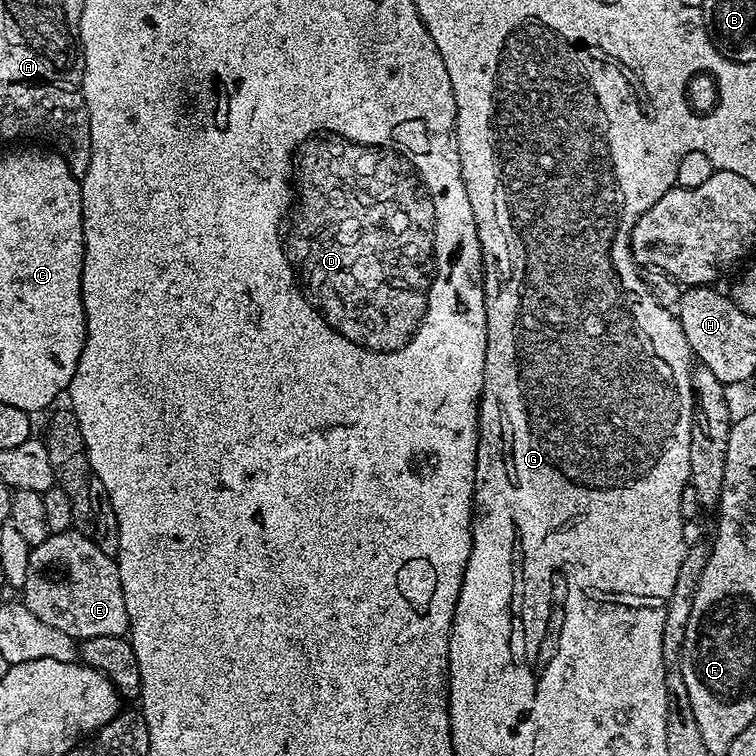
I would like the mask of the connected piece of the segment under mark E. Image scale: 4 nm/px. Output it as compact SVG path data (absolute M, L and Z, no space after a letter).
M69 530L66 532L54 532L48 535L46 542L42 542L36 548L32 549L30 554L30 562L26 570L26 582L22 589L22 603L25 608L30 610L30 614L34 614L34 618L38 618L42 622L46 622L46 626L54 626L58 630L62 630L62 634L70 634L70 638L74 641L82 641L86 638L103 638L105 634L111 636L128 636L128 615L126 614L126 598L122 598L122 578L120 577L120 568L116 565L113 557L102 554L102 550L98 550L96 541L91 535Z

